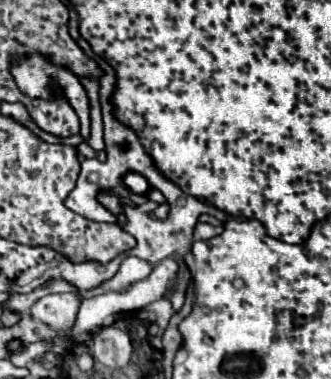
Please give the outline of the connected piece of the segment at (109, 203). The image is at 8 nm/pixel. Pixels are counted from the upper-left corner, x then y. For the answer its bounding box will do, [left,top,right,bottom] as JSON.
[100,191,122,215]

